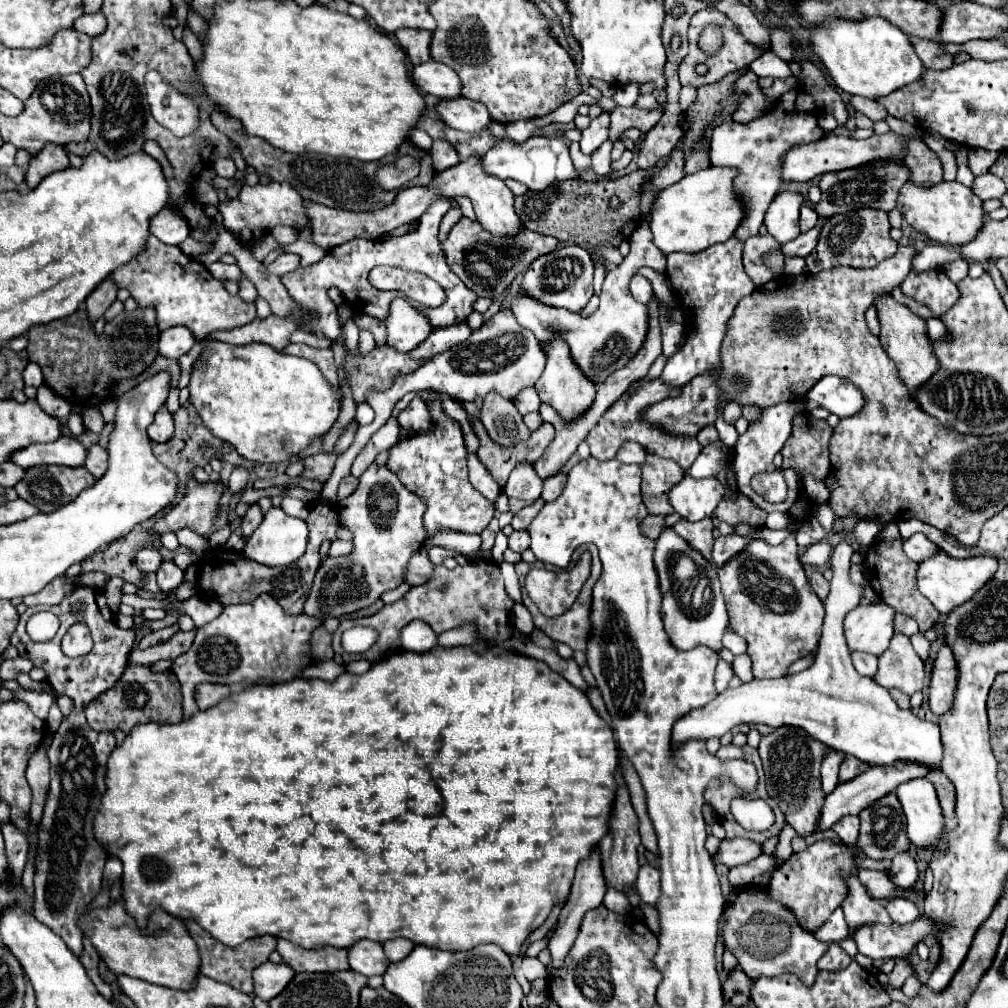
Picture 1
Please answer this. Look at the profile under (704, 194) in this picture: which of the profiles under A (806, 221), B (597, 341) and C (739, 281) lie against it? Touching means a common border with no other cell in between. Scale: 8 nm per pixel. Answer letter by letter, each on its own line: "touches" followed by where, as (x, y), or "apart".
A: apart
B: touches (653, 241)
C: touches (700, 251)

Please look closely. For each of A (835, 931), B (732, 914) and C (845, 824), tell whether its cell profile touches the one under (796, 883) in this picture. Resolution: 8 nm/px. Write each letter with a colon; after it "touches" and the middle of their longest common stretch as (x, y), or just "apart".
A: touches (827, 919)
B: touches (789, 909)
C: touches (848, 843)

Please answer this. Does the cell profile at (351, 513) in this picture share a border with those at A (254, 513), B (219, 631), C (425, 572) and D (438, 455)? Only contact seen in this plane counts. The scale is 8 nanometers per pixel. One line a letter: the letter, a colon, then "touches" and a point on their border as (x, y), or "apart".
A: apart
B: touches (313, 617)
C: touches (409, 562)
D: touches (415, 495)

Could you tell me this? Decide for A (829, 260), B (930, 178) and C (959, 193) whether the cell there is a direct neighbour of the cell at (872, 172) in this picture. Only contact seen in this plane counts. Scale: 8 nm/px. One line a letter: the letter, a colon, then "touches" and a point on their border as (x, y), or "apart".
A: touches (858, 209)
B: touches (908, 168)
C: touches (898, 193)

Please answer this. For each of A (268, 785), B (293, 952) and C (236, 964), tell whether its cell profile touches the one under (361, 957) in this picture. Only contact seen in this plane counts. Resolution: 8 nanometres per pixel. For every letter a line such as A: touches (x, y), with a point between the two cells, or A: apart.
A: touches (362, 939)
B: touches (347, 959)
C: apart

